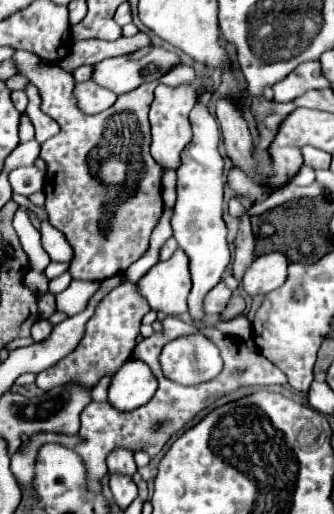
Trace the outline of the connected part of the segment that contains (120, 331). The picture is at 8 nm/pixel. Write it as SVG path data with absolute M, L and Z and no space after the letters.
M128 283L102 299L94 317L90 317L90 321L86 323L86 331L84 331L84 337L78 343L78 347L68 357L60 359L54 367L38 373L35 384L40 389L48 391L48 389L68 383L68 381L78 381L80 385L94 387L100 381L100 377L114 373L126 359L130 359L130 353L136 345L136 337L140 335L142 317L144 317L144 313L150 311L146 299L140 293L136 293L134 289L136 289L136 285L132 285L132 291L130 291L130 283Z

